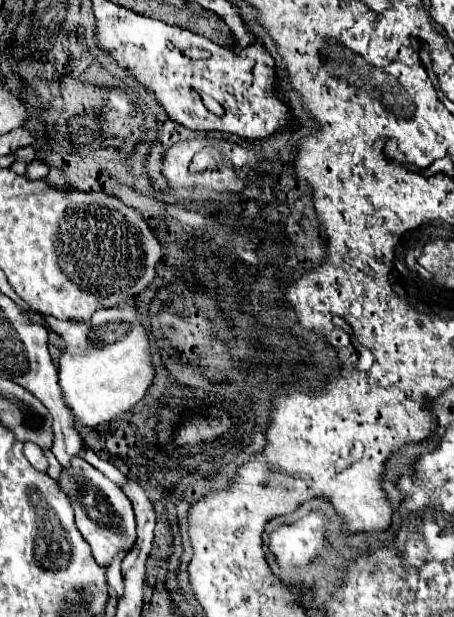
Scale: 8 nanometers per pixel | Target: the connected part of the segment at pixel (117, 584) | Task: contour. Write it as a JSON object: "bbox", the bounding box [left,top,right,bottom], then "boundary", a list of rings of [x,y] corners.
{"bbox":[106,555,124,597],"boundary":[[[124,555],[116,557],[110,565],[110,569],[106,571],[106,579],[108,579],[108,587],[114,591],[116,597],[124,595],[124,581],[122,581],[122,573],[120,573],[120,563],[122,563]]]}

